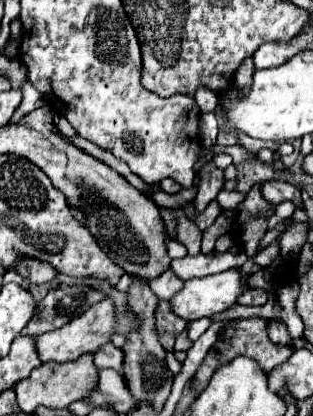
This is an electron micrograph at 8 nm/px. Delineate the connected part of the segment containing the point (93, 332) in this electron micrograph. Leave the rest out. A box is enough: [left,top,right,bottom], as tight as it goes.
[35,299,115,363]

